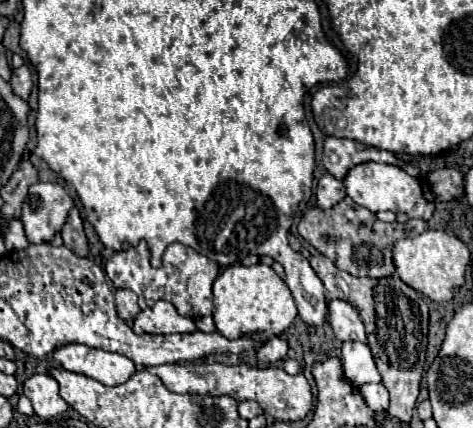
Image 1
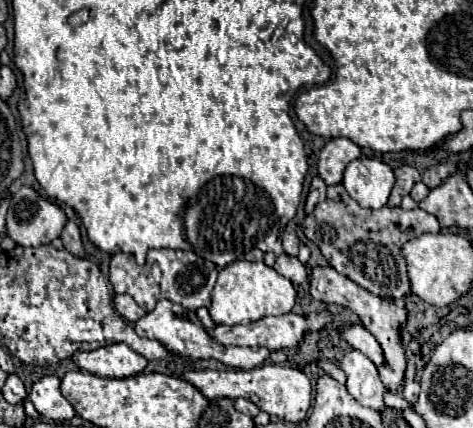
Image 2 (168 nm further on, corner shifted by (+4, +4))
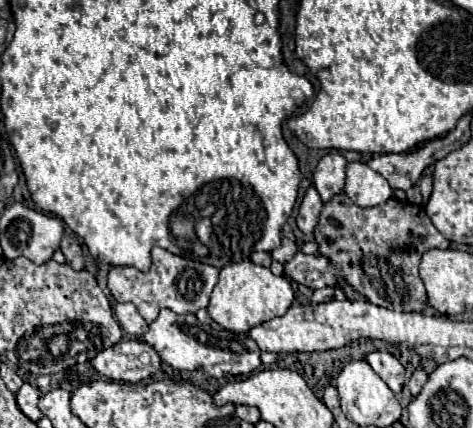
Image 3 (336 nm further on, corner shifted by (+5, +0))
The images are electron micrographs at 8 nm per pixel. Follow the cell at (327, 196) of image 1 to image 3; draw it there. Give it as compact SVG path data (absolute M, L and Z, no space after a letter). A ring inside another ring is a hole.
M310 185L308 191L306 191L306 195L304 195L304 199L302 199L300 213L298 213L298 227L300 227L306 235L310 235L310 233L314 231L314 227L316 227L316 223L318 223L318 215L320 215L320 211L322 211L322 205L324 205L324 203L322 203L322 199L320 199L316 187Z

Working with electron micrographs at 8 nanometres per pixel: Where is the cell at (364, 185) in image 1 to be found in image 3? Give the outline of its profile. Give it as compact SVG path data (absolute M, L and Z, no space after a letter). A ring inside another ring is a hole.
M348 163L344 193L358 203L358 207L376 207L392 197L388 181L370 169L366 163Z

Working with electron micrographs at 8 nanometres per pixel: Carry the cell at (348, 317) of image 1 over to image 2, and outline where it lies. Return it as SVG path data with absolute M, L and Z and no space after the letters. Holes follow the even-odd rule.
M343 325L341 327L341 335L347 339L347 343L361 351L363 355L367 355L377 367L381 365L387 365L385 363L385 357L383 357L383 351L381 351L381 345L377 343L377 339L365 329L365 327L349 327L349 325Z

